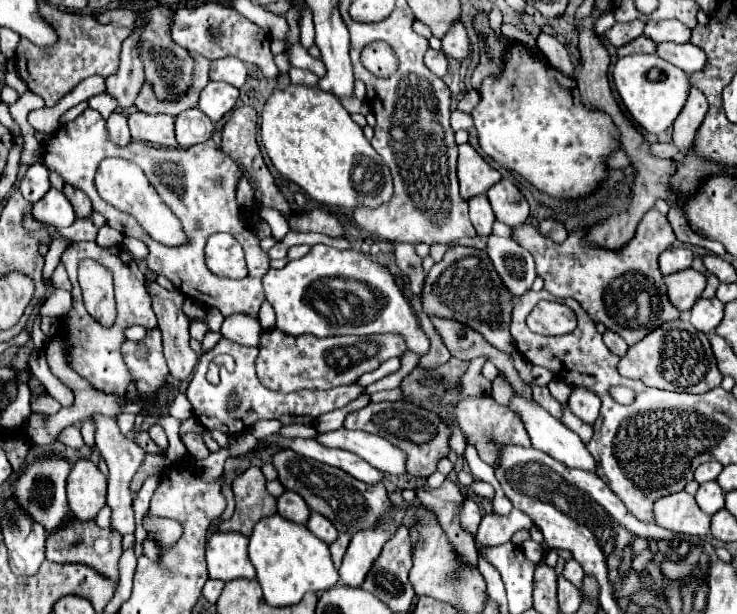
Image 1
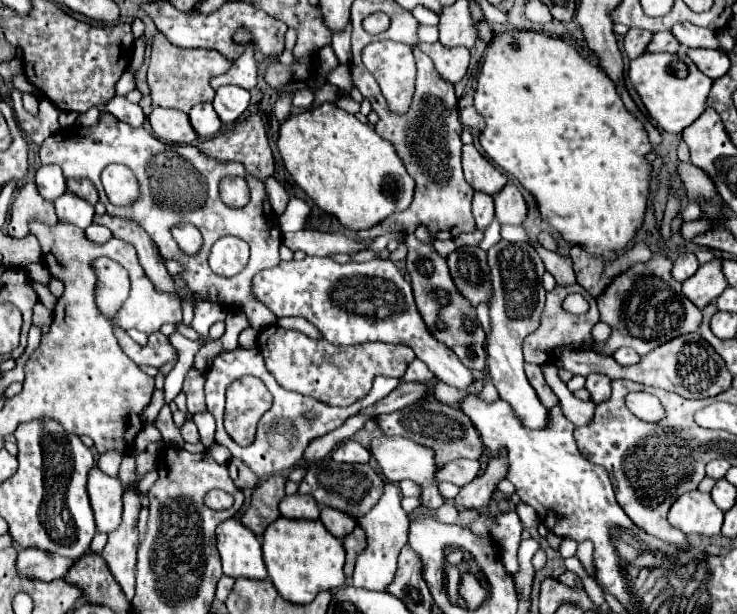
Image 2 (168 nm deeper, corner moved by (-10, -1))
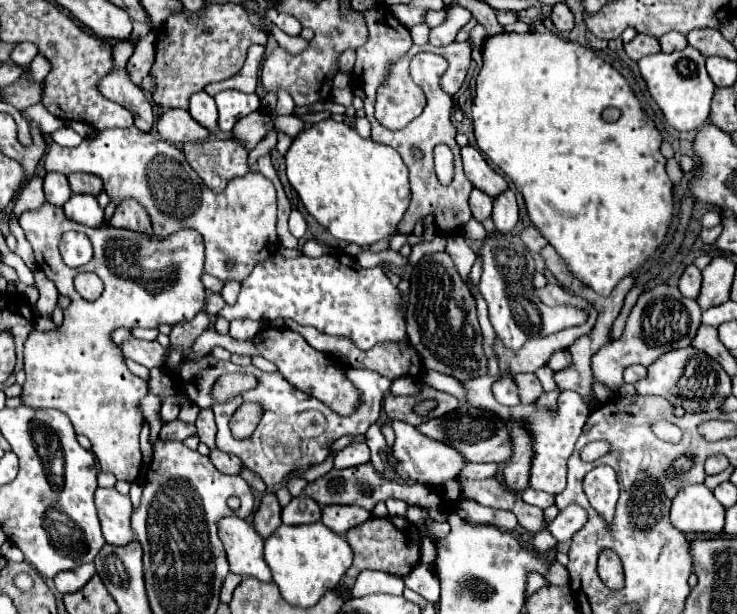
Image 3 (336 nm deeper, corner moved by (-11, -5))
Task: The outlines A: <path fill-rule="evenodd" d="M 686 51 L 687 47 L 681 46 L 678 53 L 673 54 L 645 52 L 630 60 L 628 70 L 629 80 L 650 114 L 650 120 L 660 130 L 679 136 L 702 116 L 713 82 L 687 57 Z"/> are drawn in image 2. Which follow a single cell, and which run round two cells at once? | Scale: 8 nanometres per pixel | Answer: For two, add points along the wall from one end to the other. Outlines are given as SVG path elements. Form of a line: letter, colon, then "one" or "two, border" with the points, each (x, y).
A: one

